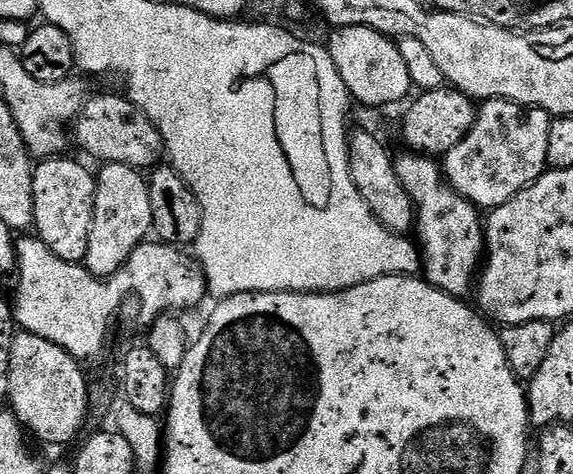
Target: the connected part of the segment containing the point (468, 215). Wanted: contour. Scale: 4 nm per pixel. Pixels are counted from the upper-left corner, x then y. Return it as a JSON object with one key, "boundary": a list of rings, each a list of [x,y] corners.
{"boundary":[[[405,153],[398,155],[394,161],[396,177],[400,177],[400,185],[404,185],[404,193],[414,203],[414,214],[416,216],[416,238],[417,246],[422,256],[421,274],[426,282],[431,283],[436,289],[448,293],[453,299],[465,300],[466,294],[473,292],[476,280],[480,274],[480,268],[484,262],[486,253],[486,228],[484,226],[484,215],[479,208],[475,207],[452,185],[446,182],[444,167],[437,158],[420,155],[417,153]]]}

